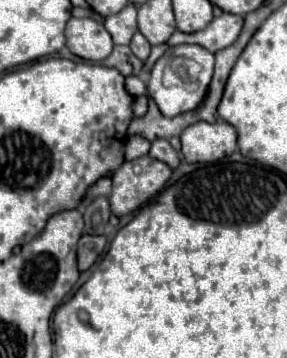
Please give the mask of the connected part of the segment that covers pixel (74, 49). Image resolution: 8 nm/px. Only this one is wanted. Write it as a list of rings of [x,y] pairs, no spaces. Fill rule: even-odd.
[[[70,18],[66,24],[66,46],[74,56],[84,60],[104,60],[114,44],[104,24],[92,18]]]

